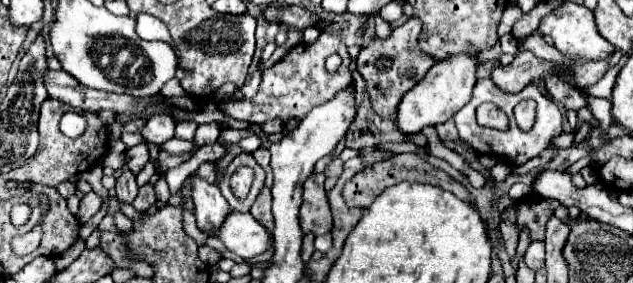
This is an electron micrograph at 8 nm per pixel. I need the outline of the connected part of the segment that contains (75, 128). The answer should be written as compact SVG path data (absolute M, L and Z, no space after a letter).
M68 112L60 120L60 130L62 130L62 134L66 134L70 138L76 138L86 130L86 118L76 114L76 112Z

